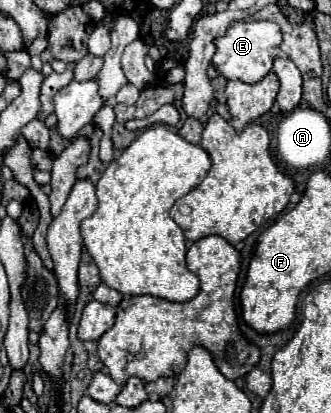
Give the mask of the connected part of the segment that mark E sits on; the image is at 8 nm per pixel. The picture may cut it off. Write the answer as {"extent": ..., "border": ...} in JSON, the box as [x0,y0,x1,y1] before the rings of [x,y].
{"extent":[212,21,282,83],"border":[[[236,21],[226,29],[226,33],[214,39],[216,53],[212,57],[212,65],[226,79],[240,79],[244,83],[256,83],[264,79],[272,69],[270,49],[282,43],[280,27],[272,21]]]}

